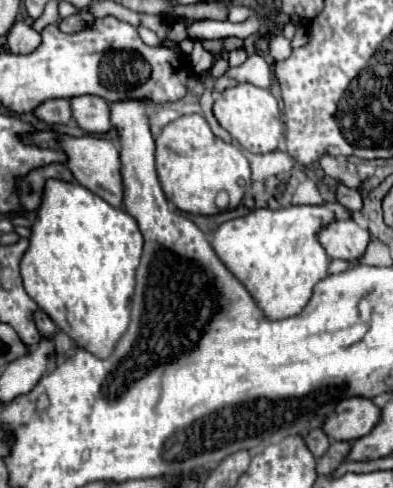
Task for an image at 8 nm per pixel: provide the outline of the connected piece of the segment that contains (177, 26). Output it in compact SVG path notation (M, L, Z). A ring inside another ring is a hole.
M172 22L172 26L170 26L168 32L166 32L166 38L172 40L174 44L178 44L180 40L184 40L186 36L188 36L188 34L186 34L186 26L180 24L180 22Z

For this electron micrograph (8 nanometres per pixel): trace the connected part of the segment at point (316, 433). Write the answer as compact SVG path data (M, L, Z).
M322 428L312 430L312 432L306 436L306 440L308 440L308 448L310 448L310 452L312 452L316 458L322 458L324 452L328 450L328 446L330 446L330 438L324 434Z

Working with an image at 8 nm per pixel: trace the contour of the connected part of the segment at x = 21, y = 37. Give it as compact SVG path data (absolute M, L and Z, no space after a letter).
M16 22L8 32L8 46L12 54L28 54L34 52L40 44L40 34L26 26L24 22Z

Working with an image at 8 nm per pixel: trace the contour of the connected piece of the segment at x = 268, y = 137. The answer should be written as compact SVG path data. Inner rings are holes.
M238 84L238 86L226 88L224 92L218 94L214 102L214 114L220 126L226 128L244 150L252 154L268 154L278 148L284 122L280 118L278 100L272 96L270 90L256 88L254 84Z

